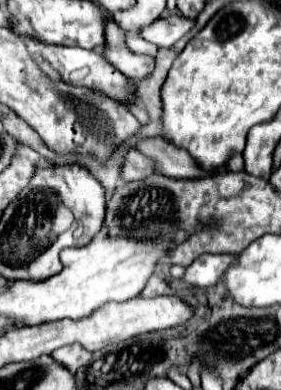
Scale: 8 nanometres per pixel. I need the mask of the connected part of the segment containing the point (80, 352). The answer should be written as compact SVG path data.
M63 346L51 354L57 362L65 364L71 372L75 372L79 366L91 362L91 352L83 350L83 346Z

